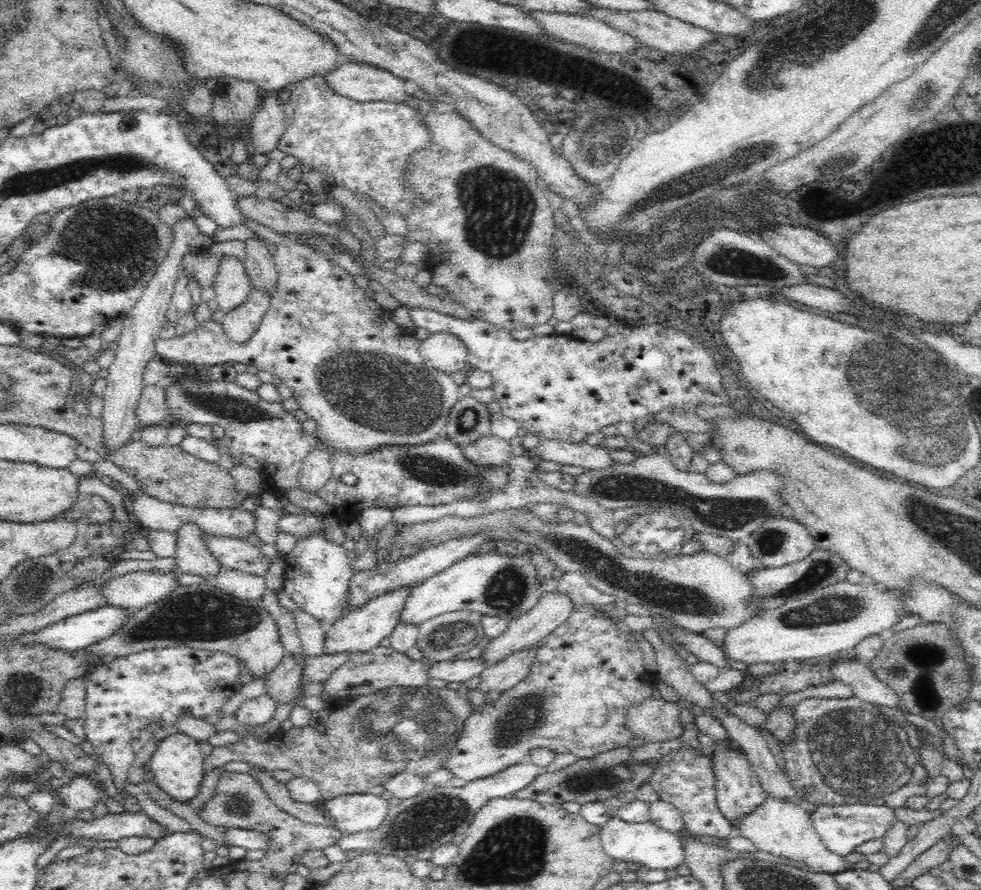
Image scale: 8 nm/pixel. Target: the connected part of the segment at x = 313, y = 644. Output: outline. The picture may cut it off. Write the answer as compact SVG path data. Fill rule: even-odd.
M296 608L296 612L292 612L294 627L297 629L301 638L301 645L304 649L305 656L324 656L324 644L326 644L326 628L306 614L303 610Z

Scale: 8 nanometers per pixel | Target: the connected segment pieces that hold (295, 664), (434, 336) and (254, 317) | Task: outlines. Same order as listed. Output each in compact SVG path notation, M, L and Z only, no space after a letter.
M285 655L282 662L266 676L266 693L277 705L288 704L299 689L304 656L298 660Z
M450 332L430 333L420 341L420 355L426 365L452 374L468 369L468 346Z
M253 288L251 298L248 298L244 305L224 316L222 331L228 337L228 341L234 345L248 343L262 323L270 304L270 295L254 291Z

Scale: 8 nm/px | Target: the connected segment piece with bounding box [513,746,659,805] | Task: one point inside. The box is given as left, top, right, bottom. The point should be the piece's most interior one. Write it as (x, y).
(608, 774)

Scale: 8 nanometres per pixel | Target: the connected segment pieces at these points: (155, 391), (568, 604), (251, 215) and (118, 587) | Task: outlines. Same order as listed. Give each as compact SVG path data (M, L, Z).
M147 384L143 388L137 409L137 422L141 427L169 425L171 414L166 401L166 385Z
M555 589L551 592L545 592L544 596L540 598L540 602L524 616L512 620L506 628L504 634L500 634L498 638L494 638L492 642L488 643L486 648L482 651L482 657L486 661L486 666L490 663L495 663L497 660L504 658L507 654L515 650L523 649L538 644L544 636L556 630L560 624L564 624L565 620L570 618L570 615L578 609L576 603L572 601L570 595Z
M256 195L239 196L235 199L236 206L243 212L243 215L250 220L254 220L260 224L264 224L268 228L271 228L274 232L282 235L286 234L311 234L311 235L322 235L328 236L337 240L343 248L353 251L353 254L362 254L362 241L359 241L348 229L344 229L341 226L335 225L334 223L324 223L313 217L311 212L310 215L304 213L304 211L298 210L291 207L284 207L278 200L272 199L259 199Z
M174 569L135 570L101 584L108 604L131 611L158 602L178 586L179 572Z

